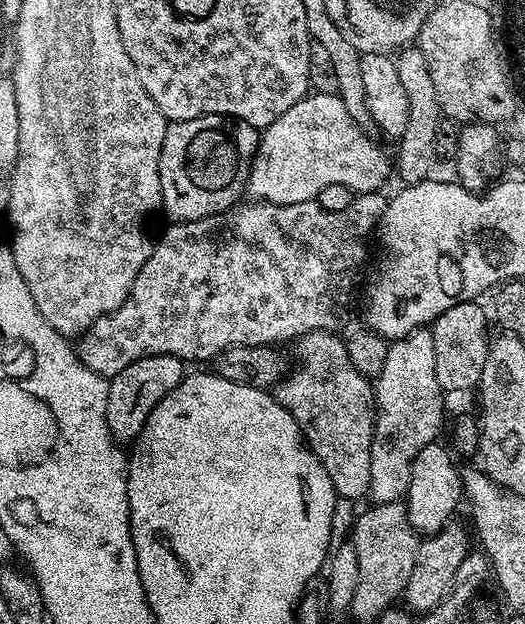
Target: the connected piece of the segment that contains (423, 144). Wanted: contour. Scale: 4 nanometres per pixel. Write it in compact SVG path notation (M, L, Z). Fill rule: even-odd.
M411 45L397 52L394 64L396 73L400 73L400 81L404 84L404 93L408 96L408 129L404 129L402 138L396 143L396 175L399 175L401 184L410 186L422 183L433 172L430 170L434 167L434 154L438 151L438 122L443 122L444 116L436 101L432 73L428 73L428 65L417 46Z

